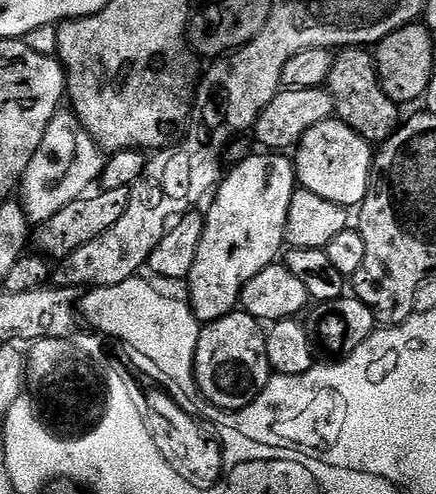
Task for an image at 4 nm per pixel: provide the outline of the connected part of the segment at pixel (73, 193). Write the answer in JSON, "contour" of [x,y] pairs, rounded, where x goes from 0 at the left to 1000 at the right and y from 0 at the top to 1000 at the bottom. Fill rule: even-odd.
{"contour":[[[167,225],[126,229],[46,368],[46,405],[60,427],[60,441],[71,451],[119,443],[128,427],[140,427],[156,419],[156,411],[190,397],[209,381],[204,374],[232,360],[234,340],[241,336],[239,304],[211,281],[211,273],[202,273],[193,249],[183,249],[177,233]]]}

